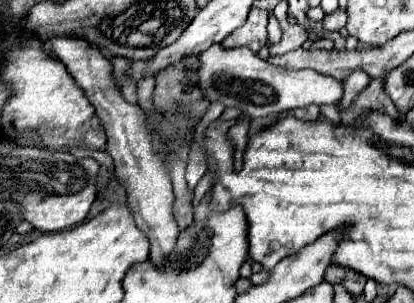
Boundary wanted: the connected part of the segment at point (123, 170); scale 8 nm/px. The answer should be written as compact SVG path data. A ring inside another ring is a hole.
M54 36L50 40L50 46L54 54L66 64L68 72L76 80L76 84L84 90L90 104L94 104L98 118L104 124L104 130L108 134L108 154L114 158L114 174L118 176L120 184L124 186L128 194L128 206L134 214L136 226L146 232L150 240L150 260L162 262L176 246L176 238L180 228L176 226L172 204L172 184L170 176L164 168L164 160L154 152L152 136L148 134L146 114L138 104L128 104L120 90L116 88L112 80L112 64L102 56L102 52L88 44L84 38L72 38L72 36Z

